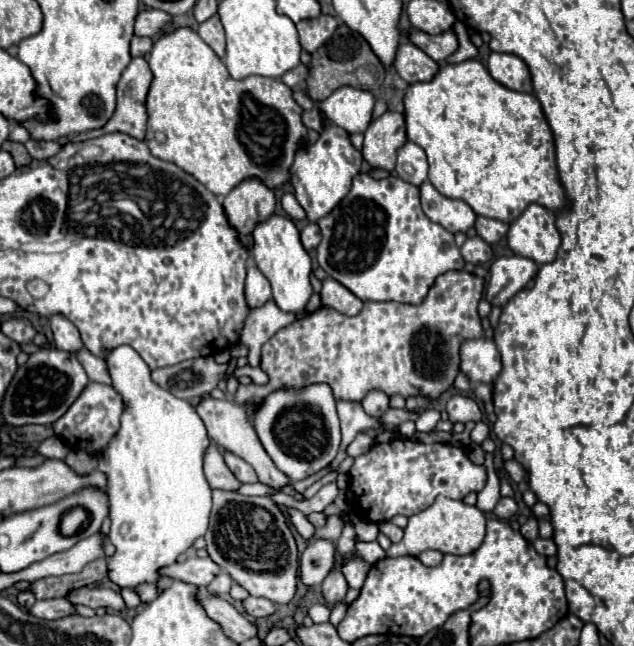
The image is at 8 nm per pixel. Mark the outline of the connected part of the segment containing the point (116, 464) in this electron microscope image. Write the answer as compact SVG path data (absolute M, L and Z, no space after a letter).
M128 345L114 347L106 353L106 365L112 379L112 387L120 393L124 401L124 415L118 433L112 443L98 455L98 469L108 475L108 501L112 527L108 533L114 545L114 555L106 559L108 577L120 589L136 589L142 583L156 583L160 569L176 561L176 557L192 547L192 543L202 537L208 529L208 517L212 507L212 489L202 471L202 457L210 445L206 427L196 413L196 409L174 397L170 391L156 385L150 377L150 367L144 359Z

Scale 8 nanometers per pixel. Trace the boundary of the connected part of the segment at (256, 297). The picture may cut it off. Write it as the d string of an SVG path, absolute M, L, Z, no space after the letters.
M254 263L248 265L248 273L246 273L246 281L244 281L244 295L246 295L246 303L250 309L262 307L272 297L268 279L260 273L260 269Z

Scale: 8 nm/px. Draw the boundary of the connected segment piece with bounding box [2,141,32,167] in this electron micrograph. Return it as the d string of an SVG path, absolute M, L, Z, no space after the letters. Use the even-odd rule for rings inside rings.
M4 141L4 143L2 143L2 149L4 149L4 151L8 151L8 153L12 155L12 159L14 159L14 163L16 163L16 167L24 167L24 165L28 165L28 163L32 161L32 157L28 155L26 147L24 147L24 145L20 145L20 143Z

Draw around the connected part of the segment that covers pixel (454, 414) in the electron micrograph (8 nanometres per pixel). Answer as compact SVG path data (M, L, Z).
M466 395L450 397L450 401L446 403L446 411L448 411L450 421L454 421L454 423L468 423L468 421L476 423L482 417L476 401Z

